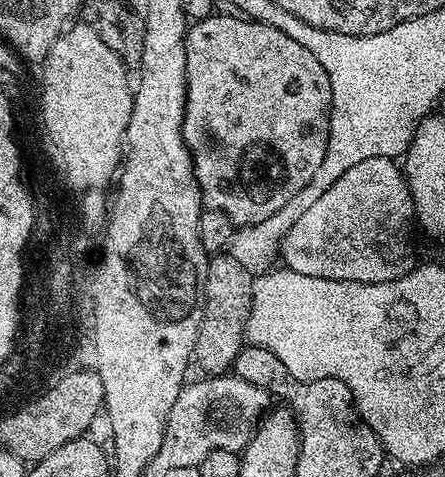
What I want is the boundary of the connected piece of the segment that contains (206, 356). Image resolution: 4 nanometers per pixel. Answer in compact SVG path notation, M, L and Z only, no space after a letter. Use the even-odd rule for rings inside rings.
M222 252L210 257L209 271L207 272L207 284L205 285L205 311L203 312L203 324L199 324L199 340L197 341L196 365L205 369L209 376L221 376L234 369L234 362L239 356L240 350L247 345L245 329L253 303L253 279L255 275L239 260L235 260L232 253Z

